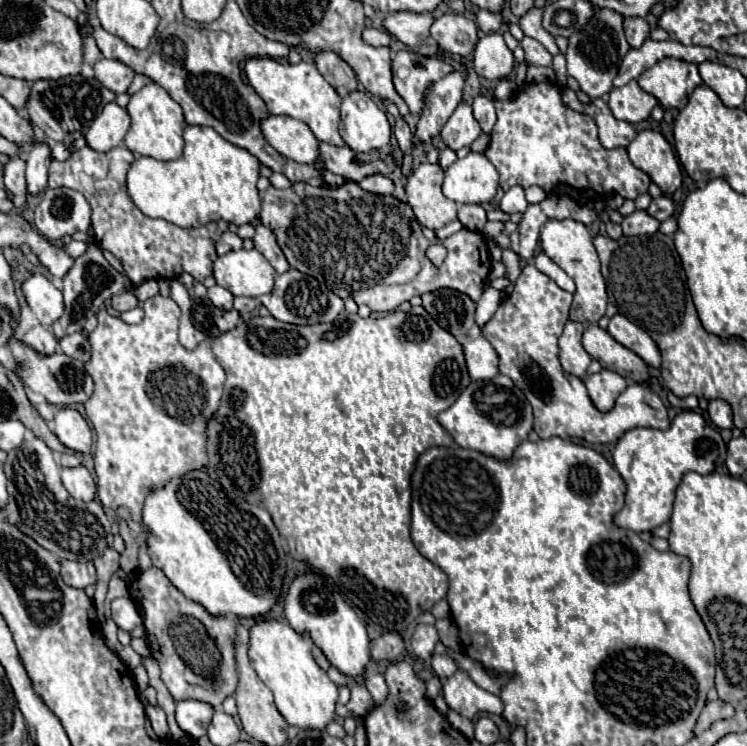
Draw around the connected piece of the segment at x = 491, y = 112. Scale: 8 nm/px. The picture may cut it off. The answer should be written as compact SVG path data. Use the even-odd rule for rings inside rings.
M477 96L473 100L473 116L481 124L481 130L485 134L489 134L491 128L493 128L493 124L495 124L495 120L497 120L495 118L495 106L493 106L493 102L489 98L485 98L485 96Z

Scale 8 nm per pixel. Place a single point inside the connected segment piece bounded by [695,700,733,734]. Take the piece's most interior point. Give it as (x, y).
(712, 712)

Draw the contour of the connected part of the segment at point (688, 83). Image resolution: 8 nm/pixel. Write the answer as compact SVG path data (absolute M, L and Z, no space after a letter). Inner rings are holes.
M663 58L655 66L647 68L637 84L659 100L663 108L683 108L695 86L701 84L701 76L695 64L679 58Z

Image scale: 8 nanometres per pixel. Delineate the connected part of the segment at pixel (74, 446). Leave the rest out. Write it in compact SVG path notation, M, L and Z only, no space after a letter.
M59 408L55 410L55 436L71 450L85 454L91 450L93 432L87 420L75 408Z

